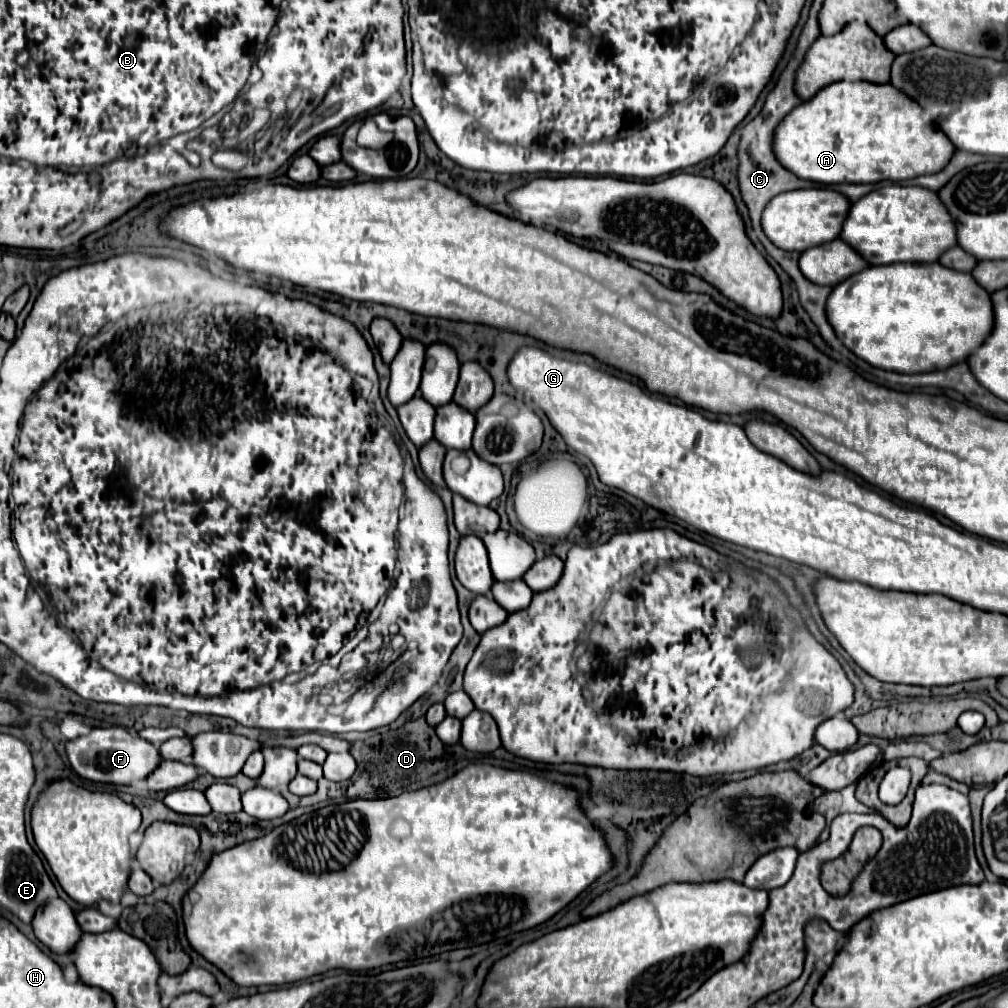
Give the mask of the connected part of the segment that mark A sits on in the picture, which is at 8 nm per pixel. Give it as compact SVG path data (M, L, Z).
M833 82L821 88L811 100L795 106L773 132L775 160L795 174L797 178L819 184L875 184L883 180L901 182L921 174L939 172L953 154L953 146L945 140L945 134L929 122L929 116L899 90L889 84L857 82Z

